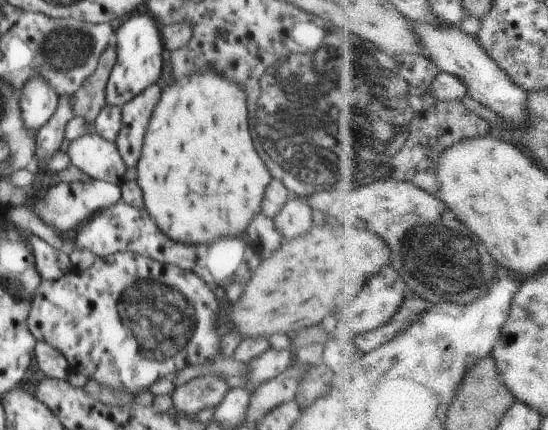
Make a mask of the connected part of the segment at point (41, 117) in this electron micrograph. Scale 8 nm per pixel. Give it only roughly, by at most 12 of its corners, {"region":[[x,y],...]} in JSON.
{"region":[[34,75],[18,99],[20,121],[40,130],[56,112],[59,97]]}

